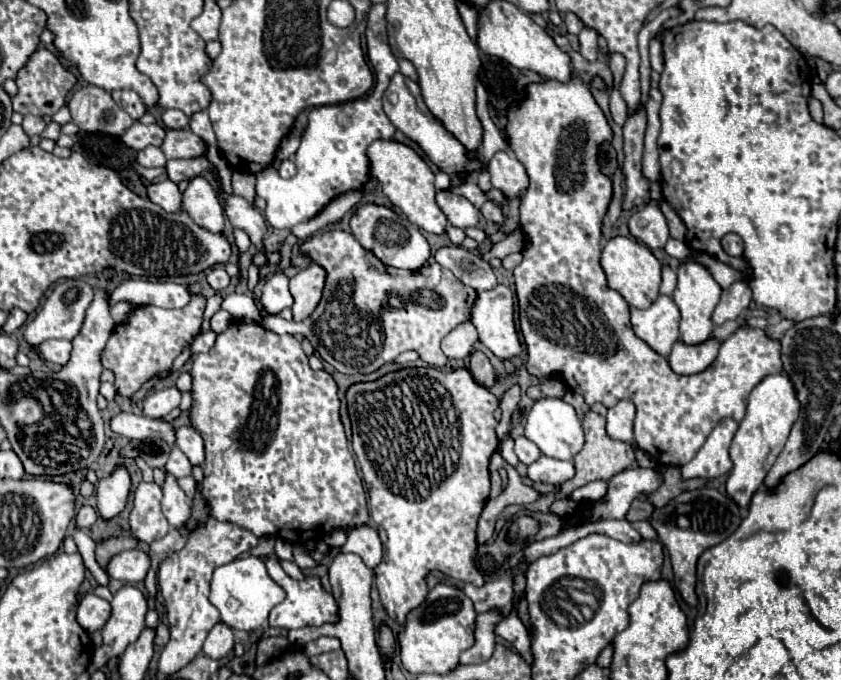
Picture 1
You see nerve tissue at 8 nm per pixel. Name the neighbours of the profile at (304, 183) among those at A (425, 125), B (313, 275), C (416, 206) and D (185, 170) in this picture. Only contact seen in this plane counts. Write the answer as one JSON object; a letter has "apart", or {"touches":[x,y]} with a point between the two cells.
{"A":{"touches":[382,104]},"B":"apart","C":{"touches":[369,159]},"D":"apart"}

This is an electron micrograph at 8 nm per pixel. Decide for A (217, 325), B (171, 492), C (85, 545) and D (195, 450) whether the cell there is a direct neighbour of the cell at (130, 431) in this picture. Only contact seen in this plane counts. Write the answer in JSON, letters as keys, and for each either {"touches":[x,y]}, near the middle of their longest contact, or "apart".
{"A":"apart","B":"apart","C":"apart","D":{"touches":[175,435]}}

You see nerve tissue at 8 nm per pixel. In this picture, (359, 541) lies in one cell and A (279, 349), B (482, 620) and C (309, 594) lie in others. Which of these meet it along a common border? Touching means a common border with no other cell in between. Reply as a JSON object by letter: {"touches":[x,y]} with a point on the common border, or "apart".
{"A":{"touches":[357,526]},"B":"apart","C":"apart"}

